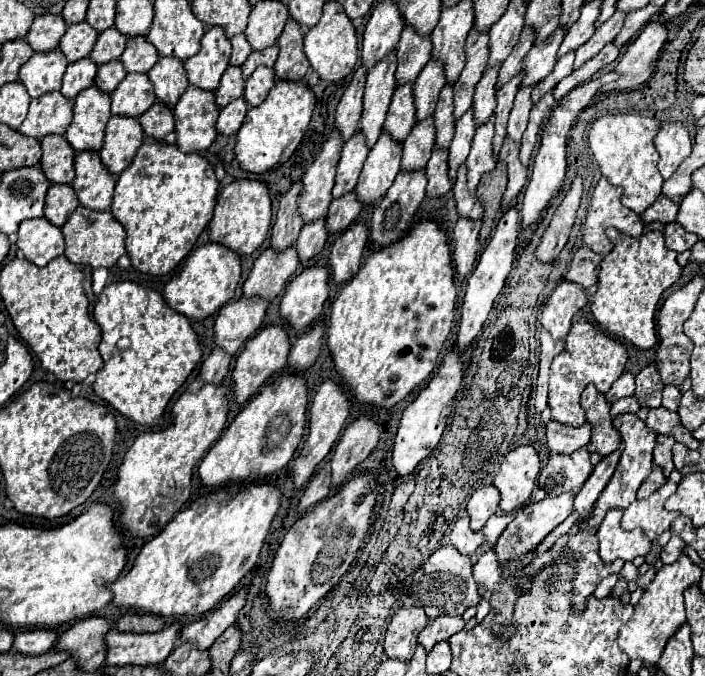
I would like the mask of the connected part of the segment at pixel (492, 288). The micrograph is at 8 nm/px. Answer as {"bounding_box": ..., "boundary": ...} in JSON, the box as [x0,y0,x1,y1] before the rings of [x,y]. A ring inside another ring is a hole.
{"bounding_box":[458,205,520,349],"boundary":[[[512,205],[498,221],[486,249],[482,251],[474,273],[468,279],[468,287],[466,287],[466,295],[464,295],[464,303],[462,303],[462,321],[460,321],[460,331],[458,331],[458,345],[460,349],[466,349],[476,335],[482,331],[482,325],[494,305],[494,299],[498,297],[498,293],[504,287],[504,281],[512,269],[512,261],[514,261],[514,247],[516,247],[516,239],[518,239],[518,225],[520,225],[520,217],[518,217],[518,209]]]}

